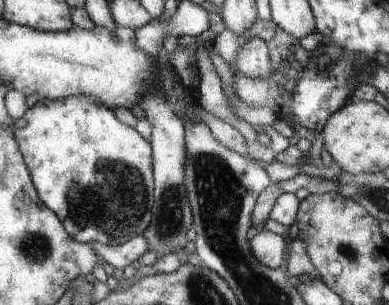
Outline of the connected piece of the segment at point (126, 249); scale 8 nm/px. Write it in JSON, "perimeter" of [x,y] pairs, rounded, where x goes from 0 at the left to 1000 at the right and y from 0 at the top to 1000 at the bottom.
{"perimeter":[[[362,770],[337,780],[314,803],[275,807],[260,793],[224,793],[224,807],[234,807],[234,820],[244,820],[244,833],[280,869],[311,882],[347,859],[373,826],[383,826],[383,793]]]}

